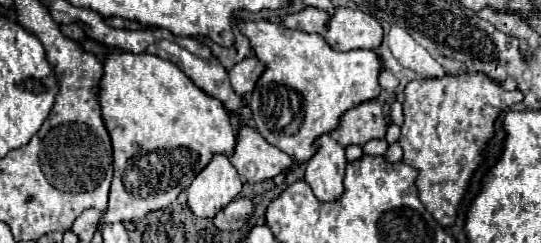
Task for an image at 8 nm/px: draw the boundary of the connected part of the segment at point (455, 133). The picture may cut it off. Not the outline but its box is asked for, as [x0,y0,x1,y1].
[399,72,523,226]

